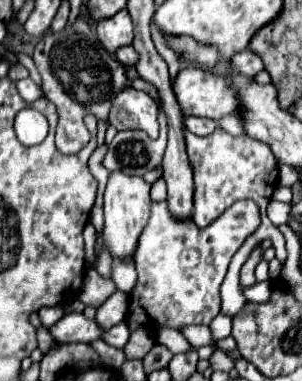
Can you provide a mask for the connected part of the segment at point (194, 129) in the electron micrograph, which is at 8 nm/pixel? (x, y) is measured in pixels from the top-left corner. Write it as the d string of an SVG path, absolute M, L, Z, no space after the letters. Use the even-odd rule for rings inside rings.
M187 117L185 119L185 127L187 131L191 131L193 135L209 135L217 129L217 121L213 119L205 119L205 117Z

